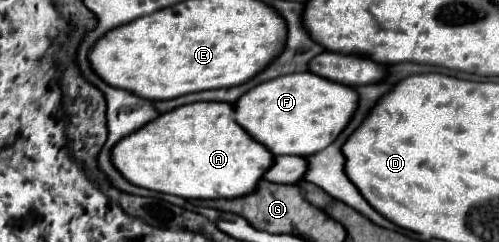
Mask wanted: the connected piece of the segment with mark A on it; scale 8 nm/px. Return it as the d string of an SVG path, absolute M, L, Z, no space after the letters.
M190 103L162 113L150 125L122 137L112 147L110 159L132 185L184 199L228 199L252 193L274 155L234 121L230 103Z

